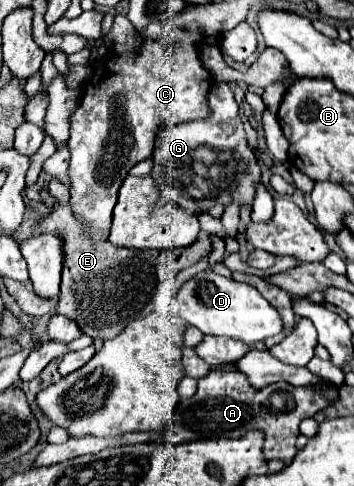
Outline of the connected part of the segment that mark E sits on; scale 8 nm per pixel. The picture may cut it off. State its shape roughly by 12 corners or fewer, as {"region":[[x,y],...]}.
{"region":[[69,188],[37,226],[63,238],[57,314],[93,340],[145,318],[157,268],[211,250],[201,232],[177,250],[83,238]]}

